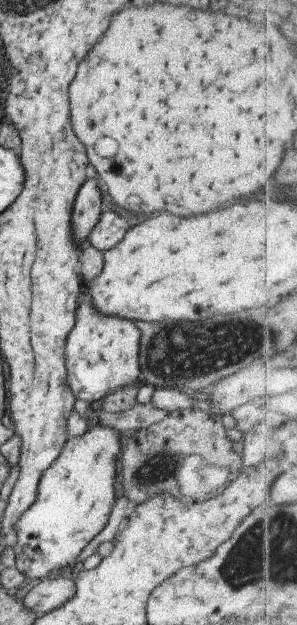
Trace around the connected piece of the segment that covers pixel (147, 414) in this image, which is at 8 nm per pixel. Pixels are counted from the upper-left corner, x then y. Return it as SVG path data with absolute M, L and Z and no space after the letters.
M136 403L128 410L107 413L100 412L98 423L116 429L118 432L135 432L160 422L167 412L149 403Z

